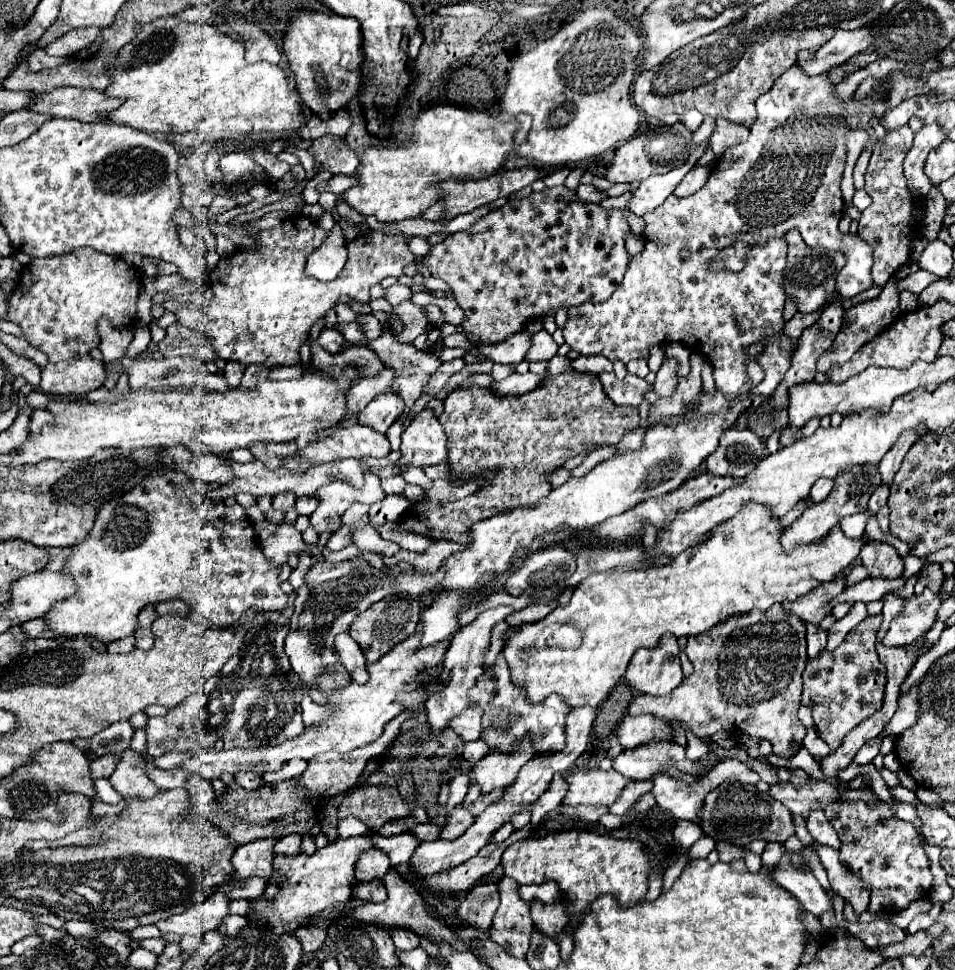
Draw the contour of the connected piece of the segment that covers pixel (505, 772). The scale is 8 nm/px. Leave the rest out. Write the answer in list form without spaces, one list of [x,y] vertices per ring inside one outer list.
[[[519,740],[515,752],[511,754],[487,754],[481,758],[473,770],[469,772],[469,782],[477,782],[481,788],[481,796],[489,794],[497,788],[507,788],[517,778],[517,772],[525,762],[531,760],[533,748],[529,740]]]

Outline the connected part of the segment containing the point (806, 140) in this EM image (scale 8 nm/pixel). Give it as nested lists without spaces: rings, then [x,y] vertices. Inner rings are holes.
[[[793,66],[775,82],[769,92],[759,96],[757,120],[749,130],[749,140],[725,150],[717,166],[713,166],[707,184],[693,196],[677,198],[671,194],[659,208],[643,216],[643,254],[631,258],[623,284],[611,294],[609,300],[599,304],[581,304],[567,310],[567,322],[563,328],[565,342],[583,356],[603,354],[605,358],[621,360],[623,364],[635,358],[647,360],[649,350],[655,344],[683,342],[691,352],[703,354],[711,362],[717,388],[733,398],[745,384],[745,364],[751,360],[751,356],[743,354],[743,348],[753,342],[767,340],[767,348],[757,356],[757,362],[765,370],[765,380],[753,390],[753,394],[769,398],[789,370],[797,344],[783,334],[785,292],[781,288],[781,274],[787,258],[787,242],[783,240],[785,232],[789,228],[797,228],[811,248],[821,246],[825,250],[837,250],[845,254],[845,266],[837,274],[837,292],[843,298],[853,298],[873,286],[873,248],[863,244],[859,236],[841,234],[837,224],[845,208],[839,188],[845,169],[845,146],[841,140],[849,128],[873,124],[875,90],[863,102],[855,102],[853,98],[845,108],[831,90],[833,84],[827,80],[827,74],[811,78]],[[737,240],[751,246],[751,252],[745,256],[745,268],[739,274],[707,272],[711,258]],[[683,248],[689,250],[689,256],[681,256]]]

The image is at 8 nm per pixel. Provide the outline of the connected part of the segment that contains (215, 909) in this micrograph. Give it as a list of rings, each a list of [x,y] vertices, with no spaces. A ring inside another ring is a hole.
[[[211,894],[209,898],[205,898],[205,902],[187,908],[183,914],[169,916],[157,922],[155,926],[163,934],[173,932],[179,936],[183,934],[203,936],[205,932],[215,930],[227,914],[229,914],[229,898],[225,894]]]

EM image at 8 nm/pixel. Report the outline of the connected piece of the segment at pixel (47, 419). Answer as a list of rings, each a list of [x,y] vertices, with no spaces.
[[[33,410],[33,414],[31,414],[31,426],[29,428],[37,434],[43,424],[53,424],[53,416],[49,416],[49,412],[45,412],[45,410]]]

